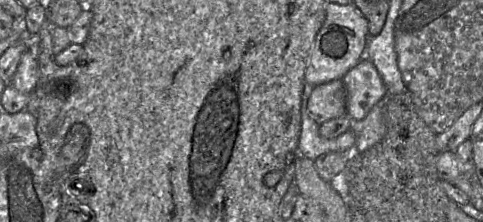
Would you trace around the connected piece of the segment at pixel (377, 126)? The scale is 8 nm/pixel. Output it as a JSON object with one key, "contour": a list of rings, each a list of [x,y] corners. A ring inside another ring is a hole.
{"contour":[[[386,96],[375,104],[361,120],[351,119],[350,130],[355,134],[355,152],[363,152],[379,142],[386,133],[384,109]]]}

